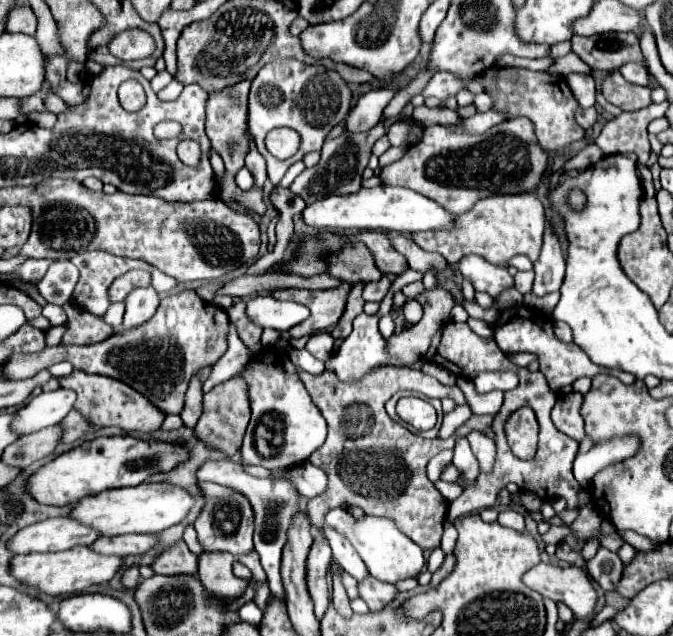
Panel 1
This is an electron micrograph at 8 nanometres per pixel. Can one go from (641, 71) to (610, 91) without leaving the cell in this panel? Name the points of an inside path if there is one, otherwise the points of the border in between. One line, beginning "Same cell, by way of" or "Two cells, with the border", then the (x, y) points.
Two cells, with the border (620, 69), (620, 73), (629, 82), (632, 82), (633, 84), (638, 84), (639, 86), (649, 86)

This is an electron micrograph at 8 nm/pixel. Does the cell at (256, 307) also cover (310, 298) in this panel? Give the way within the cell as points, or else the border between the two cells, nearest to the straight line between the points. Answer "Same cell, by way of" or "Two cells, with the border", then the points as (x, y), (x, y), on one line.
Two cells, with the border (272, 296), (297, 301), (304, 304), (310, 310), (310, 316), (300, 324), (293, 326), (287, 335)

